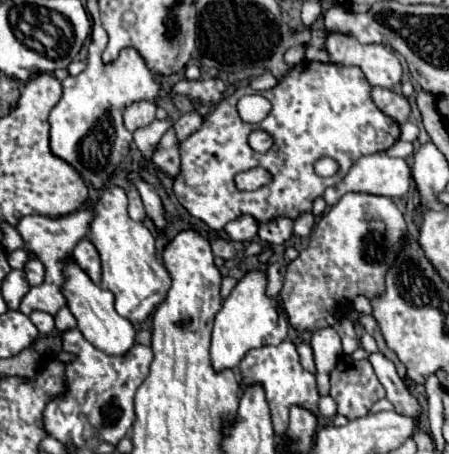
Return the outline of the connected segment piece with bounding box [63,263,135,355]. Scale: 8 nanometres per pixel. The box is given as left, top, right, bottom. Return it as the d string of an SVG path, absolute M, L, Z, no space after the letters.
M71 263L65 267L65 287L63 287L63 295L69 303L71 313L77 319L77 327L83 333L83 337L95 345L97 349L105 351L107 355L123 355L129 351L129 347L135 345L135 327L131 321L127 321L125 317L121 317L115 307L113 307L113 293L111 291L103 291L99 285L95 285L81 269L79 265Z

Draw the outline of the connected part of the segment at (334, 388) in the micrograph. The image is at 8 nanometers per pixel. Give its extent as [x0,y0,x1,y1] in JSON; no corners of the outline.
[331,357,385,420]

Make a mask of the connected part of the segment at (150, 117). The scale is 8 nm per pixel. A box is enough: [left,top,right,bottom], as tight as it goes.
[125,101,155,133]

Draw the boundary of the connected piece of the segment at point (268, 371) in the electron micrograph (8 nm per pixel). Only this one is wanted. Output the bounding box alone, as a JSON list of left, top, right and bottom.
[239,341,319,437]

